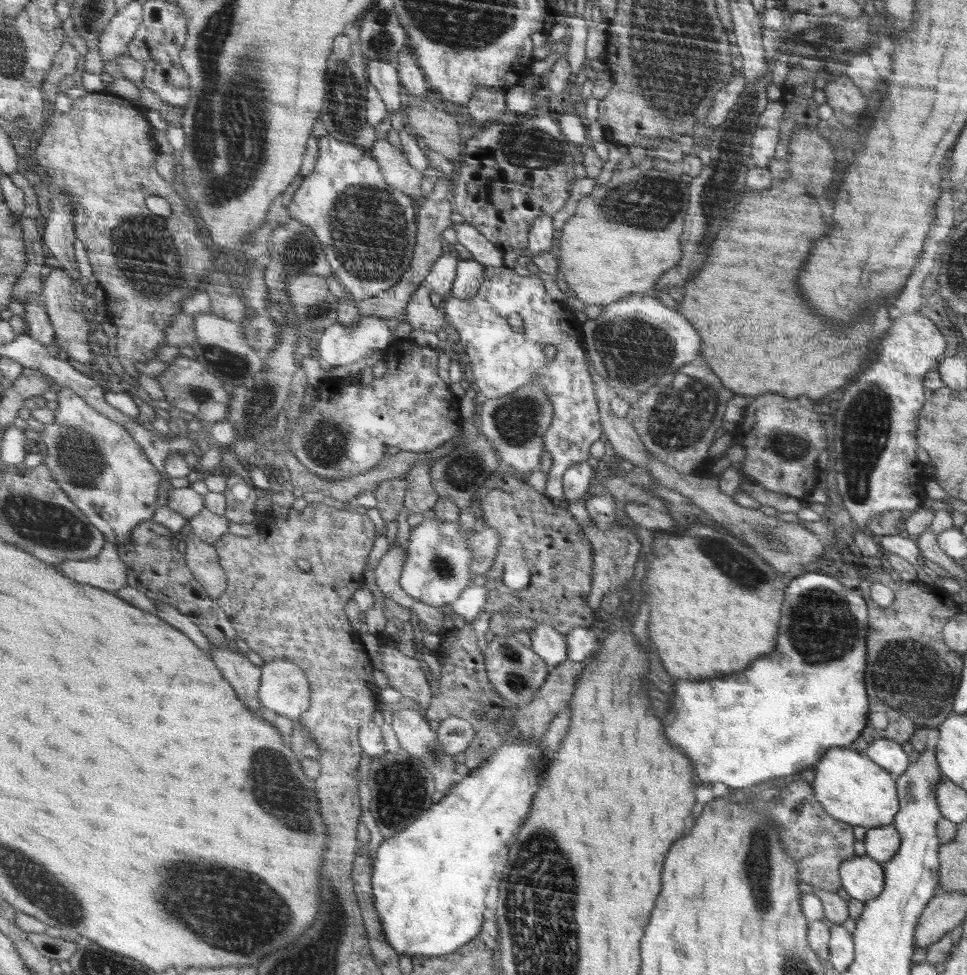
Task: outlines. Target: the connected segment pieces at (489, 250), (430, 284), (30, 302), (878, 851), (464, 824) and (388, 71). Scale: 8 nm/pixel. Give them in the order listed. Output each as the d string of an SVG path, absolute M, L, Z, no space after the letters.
M455 224L456 240L467 248L473 259L478 261L484 267L504 267L503 261L504 251L494 246L483 234L475 230L470 224Z
M452 250L450 253L438 257L430 272L425 276L424 284L442 301L451 294L459 261L459 256Z
M25 292L24 295L24 299L19 302L23 304L25 310L22 314L23 320L30 328L28 335L47 346L55 338L55 328L42 305L42 294Z
M892 825L868 830L865 839L866 856L879 863L888 863L901 846L901 835Z
M512 735L506 739L496 752L493 752L481 765L474 770L469 771L466 776L458 778L455 785L451 786L448 793L444 795L437 803L430 805L426 812L422 812L422 816L417 816L402 832L396 833L388 838L384 838L379 846L377 860L372 866L371 883L373 886L373 905L379 914L383 933L386 940L395 948L398 956L442 956L449 955L451 952L464 946L466 943L472 942L478 934L480 934L480 926L484 922L482 912L486 910L484 900L486 894L492 884L492 876L494 876L494 862L492 862L492 854L498 854L504 846L510 844L512 836L520 830L520 826L524 824L528 812L530 812L530 804L534 794L538 792L540 786L540 774L542 774L542 766L545 764L545 754L541 751L540 742L526 741Z
M369 61L366 75L369 85L374 86L379 93L387 113L396 113L400 110L404 90L394 63Z

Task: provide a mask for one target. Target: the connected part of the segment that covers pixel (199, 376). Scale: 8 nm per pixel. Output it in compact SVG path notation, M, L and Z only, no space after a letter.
M184 355L166 363L165 370L155 376L156 382L160 384L165 394L163 405L175 413L182 412L195 417L205 426L224 420L231 395L213 374L210 374L195 359Z

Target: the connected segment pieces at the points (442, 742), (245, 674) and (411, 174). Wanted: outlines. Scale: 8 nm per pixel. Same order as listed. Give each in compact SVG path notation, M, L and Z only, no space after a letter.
M459 716L445 718L437 730L437 741L441 750L457 758L462 758L474 736L472 725Z
M211 643L209 654L214 656L214 664L222 668L222 676L226 676L226 680L230 680L234 688L238 688L238 696L242 696L242 700L246 700L246 704L250 704L250 708L254 708L255 713L260 715L260 702L258 702L260 668L248 662L244 654L240 656L228 646Z
M380 137L372 146L371 154L374 161L381 164L381 172L390 185L410 193L419 202L425 197L420 190L421 180L425 176L414 170L404 153L392 146L387 139Z

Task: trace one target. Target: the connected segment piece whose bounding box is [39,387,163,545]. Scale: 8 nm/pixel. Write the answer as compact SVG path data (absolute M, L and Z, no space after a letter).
M53 388L57 393L58 408L54 411L54 422L45 424L44 429L39 433L44 442L44 460L41 464L45 464L50 469L56 483L104 534L108 542L113 545L126 544L129 541L130 532L142 521L150 519L159 508L156 498L159 498L158 484L163 474L158 472L158 468L146 456L141 444L132 438L124 426L110 420L105 414L100 414L71 388Z

